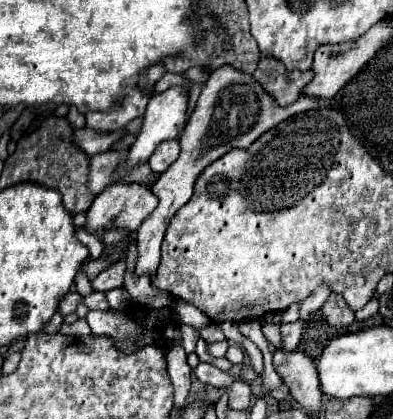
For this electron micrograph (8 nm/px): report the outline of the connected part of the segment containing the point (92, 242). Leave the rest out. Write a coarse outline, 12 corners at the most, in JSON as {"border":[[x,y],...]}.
{"border":[[77,230],[79,240],[91,250],[91,256],[101,256],[103,246],[95,234]]}

